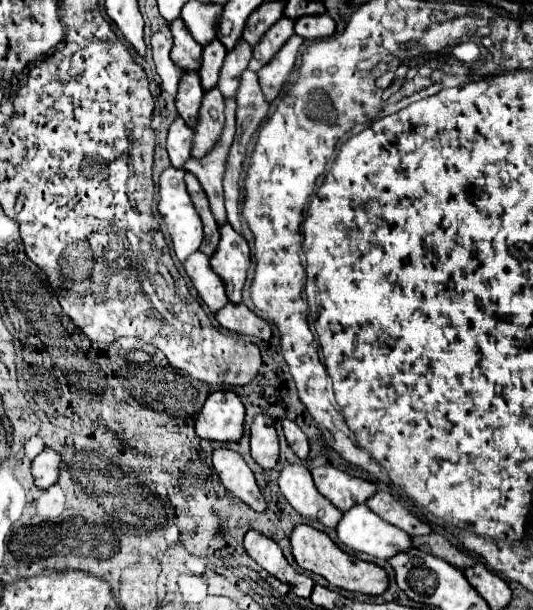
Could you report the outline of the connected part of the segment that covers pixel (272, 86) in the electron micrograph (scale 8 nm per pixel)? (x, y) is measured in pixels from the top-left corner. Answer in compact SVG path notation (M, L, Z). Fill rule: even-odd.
M292 35L292 37L282 45L282 49L272 57L272 61L266 63L266 65L256 73L266 101L272 101L272 99L280 93L284 81L288 79L288 75L290 75L292 69L294 69L296 53L298 53L298 49L300 49L302 43L304 43L304 39L302 39L300 35Z

